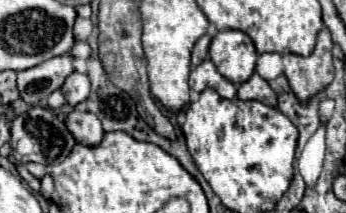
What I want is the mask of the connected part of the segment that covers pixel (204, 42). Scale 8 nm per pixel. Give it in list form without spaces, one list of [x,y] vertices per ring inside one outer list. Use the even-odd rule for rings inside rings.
[[[207,33],[195,43],[195,47],[193,47],[193,59],[191,59],[191,65],[193,65],[193,67],[197,67],[203,59],[207,59],[209,43],[211,43],[211,35],[207,35]]]

